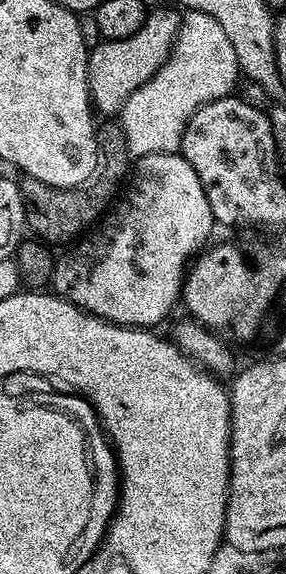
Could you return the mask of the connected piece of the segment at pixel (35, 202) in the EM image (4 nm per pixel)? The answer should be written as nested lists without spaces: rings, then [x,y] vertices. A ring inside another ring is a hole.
[[[104,121],[99,124],[100,164],[94,179],[80,188],[65,189],[50,186],[36,178],[27,176],[21,180],[23,199],[27,204],[27,226],[37,234],[37,238],[54,244],[60,241],[71,242],[89,230],[111,206],[119,183],[129,174],[132,156],[127,149],[122,126],[116,121]]]

